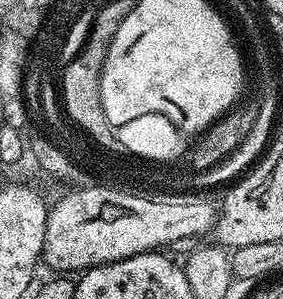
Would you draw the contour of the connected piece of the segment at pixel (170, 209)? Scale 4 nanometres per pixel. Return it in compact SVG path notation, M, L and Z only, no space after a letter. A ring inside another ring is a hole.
M89 190L85 193L77 193L76 196L69 197L59 205L55 210L49 210L49 218L47 219L47 227L45 228L45 248L43 250L44 264L49 264L53 271L61 275L77 275L87 269L94 269L97 265L105 265L109 261L122 261L125 257L133 257L136 253L148 253L158 250L160 247L172 247L175 239L187 239L188 237L204 238L204 233L212 234L217 224L219 209L216 204L213 205L205 197L200 197L200 192L175 192L169 196L159 195L157 199L147 197L147 195L139 195L136 198L121 196L118 193L105 192L105 190Z

